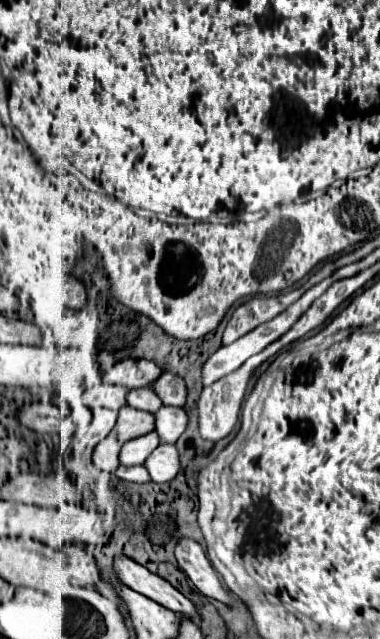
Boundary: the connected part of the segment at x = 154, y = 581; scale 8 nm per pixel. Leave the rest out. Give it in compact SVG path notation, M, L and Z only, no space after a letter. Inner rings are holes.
M123 555L117 557L115 559L115 569L117 569L121 581L129 589L133 589L133 591L137 591L137 593L153 599L155 603L159 603L159 605L167 607L169 611L179 613L179 615L183 615L183 617L187 617L191 621L199 619L199 613L197 613L195 605L183 593L179 593L163 577L159 577L159 575L147 571L145 567L137 565L133 559L127 559Z

